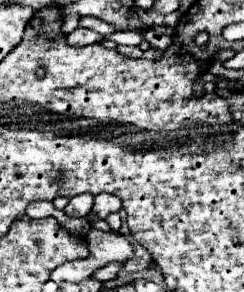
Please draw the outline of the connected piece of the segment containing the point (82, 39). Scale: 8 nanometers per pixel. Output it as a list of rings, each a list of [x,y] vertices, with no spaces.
[[[76,28],[74,32],[70,32],[70,34],[66,36],[66,40],[68,40],[70,46],[86,46],[86,44],[100,42],[102,36],[96,34],[96,32],[92,32],[92,30],[86,30],[86,28]]]

